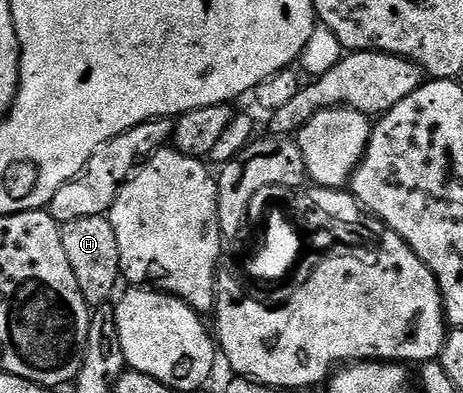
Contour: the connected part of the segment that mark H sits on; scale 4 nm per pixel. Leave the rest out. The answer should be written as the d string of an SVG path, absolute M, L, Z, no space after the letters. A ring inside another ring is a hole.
M86 216L82 220L70 220L61 225L60 235L62 248L66 248L66 257L70 259L70 268L74 268L74 280L78 280L78 288L82 288L82 296L89 307L111 303L117 293L116 285L121 285L122 282L118 236L114 236L111 220L106 216Z

